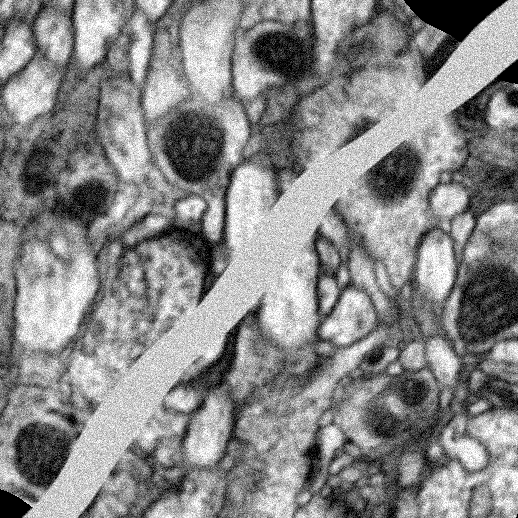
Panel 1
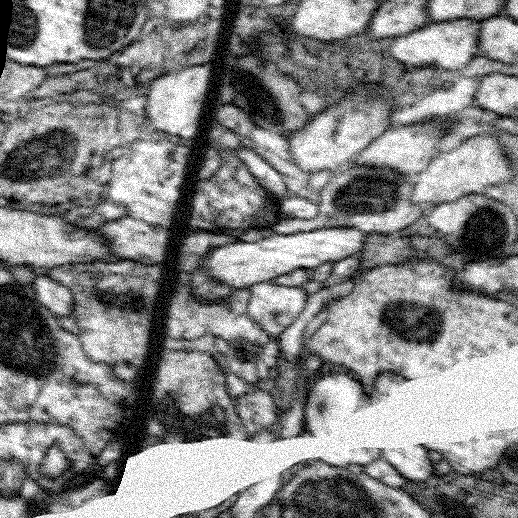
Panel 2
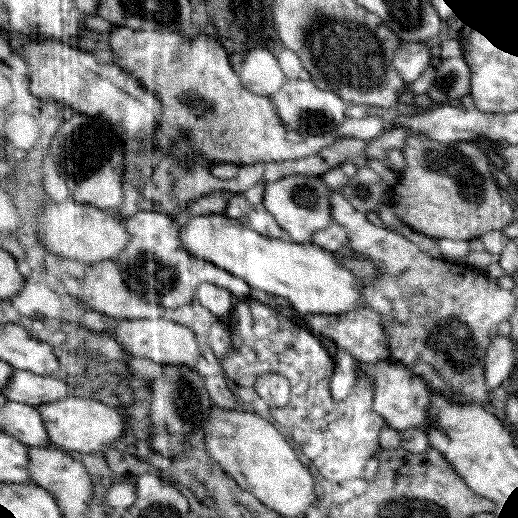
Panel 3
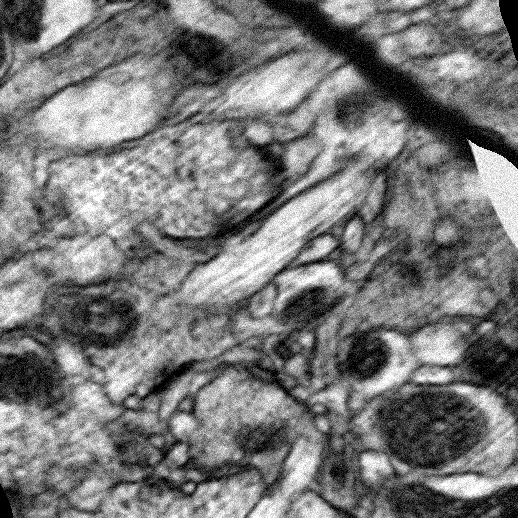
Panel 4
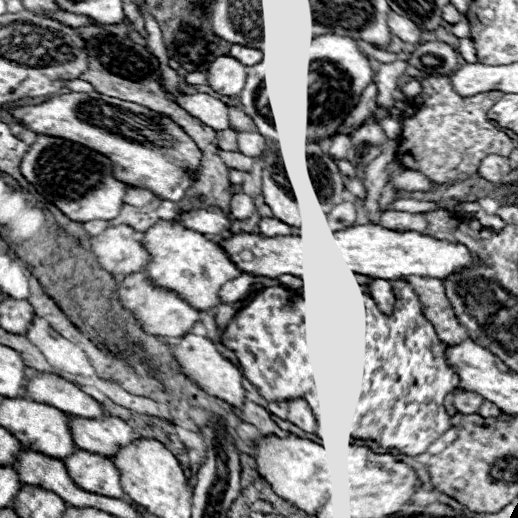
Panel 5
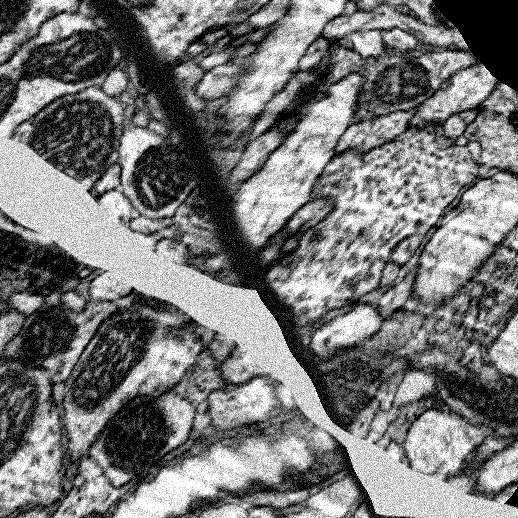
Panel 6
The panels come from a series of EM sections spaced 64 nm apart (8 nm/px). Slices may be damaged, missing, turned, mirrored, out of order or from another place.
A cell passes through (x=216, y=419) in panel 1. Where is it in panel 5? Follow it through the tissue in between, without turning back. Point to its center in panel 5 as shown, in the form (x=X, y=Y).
(x=485, y=373)

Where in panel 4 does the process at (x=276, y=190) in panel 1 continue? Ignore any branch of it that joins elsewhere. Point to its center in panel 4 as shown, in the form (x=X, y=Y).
(x=239, y=272)

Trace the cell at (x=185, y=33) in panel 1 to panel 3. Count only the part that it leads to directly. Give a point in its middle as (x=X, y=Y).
(x=87, y=234)

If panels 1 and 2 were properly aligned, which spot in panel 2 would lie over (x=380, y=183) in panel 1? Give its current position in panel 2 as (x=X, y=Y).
(x=392, y=308)

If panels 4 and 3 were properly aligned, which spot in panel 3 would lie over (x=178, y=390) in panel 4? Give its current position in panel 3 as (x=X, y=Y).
(x=468, y=256)

